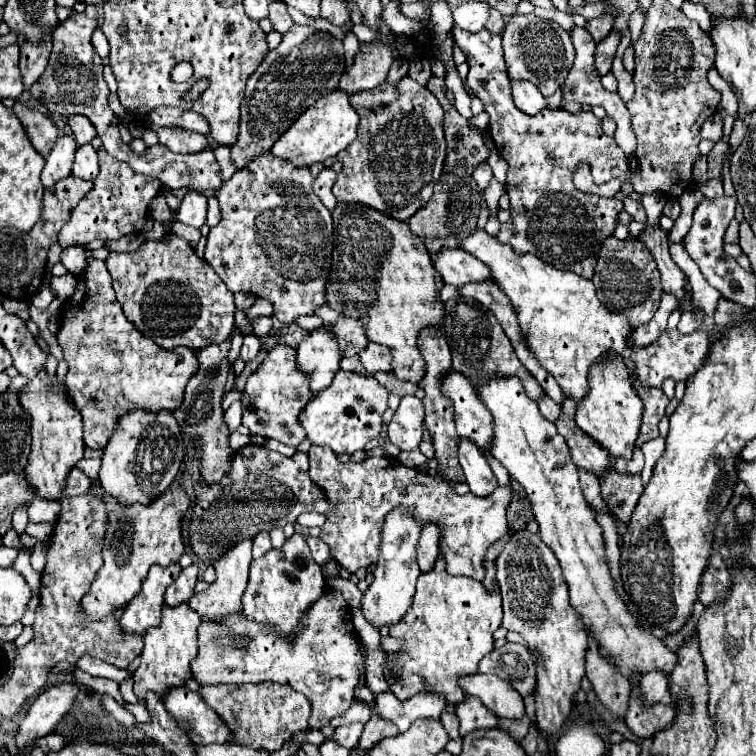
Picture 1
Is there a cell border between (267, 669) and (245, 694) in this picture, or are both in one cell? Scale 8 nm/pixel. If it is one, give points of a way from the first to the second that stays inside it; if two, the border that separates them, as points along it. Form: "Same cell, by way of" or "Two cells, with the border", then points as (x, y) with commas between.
Two cells, with the border (202, 686), (266, 682), (288, 685), (295, 691), (305, 695), (311, 702), (312, 711), (308, 720), (308, 728)

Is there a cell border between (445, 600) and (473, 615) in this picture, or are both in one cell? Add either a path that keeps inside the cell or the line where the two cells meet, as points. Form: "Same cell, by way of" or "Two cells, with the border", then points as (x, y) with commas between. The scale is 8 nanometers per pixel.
Same cell, by way of (460, 610)

